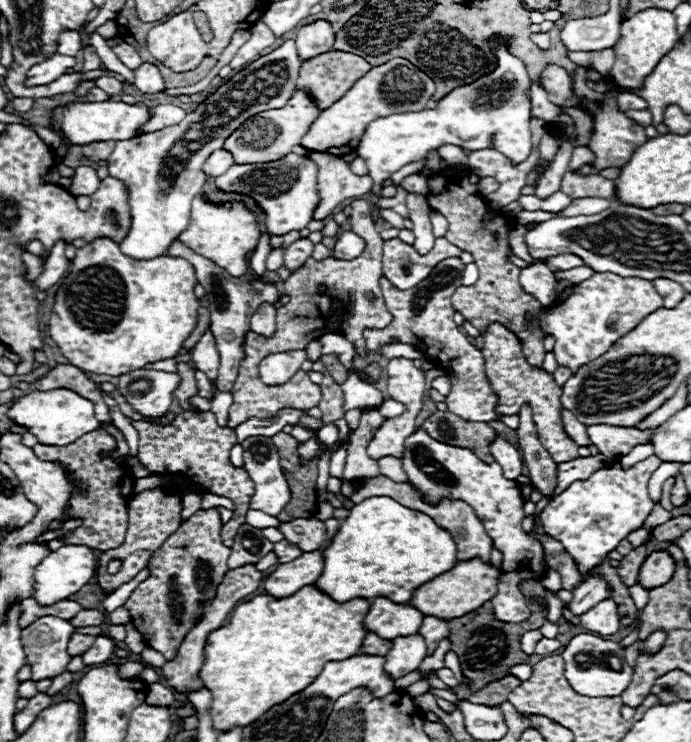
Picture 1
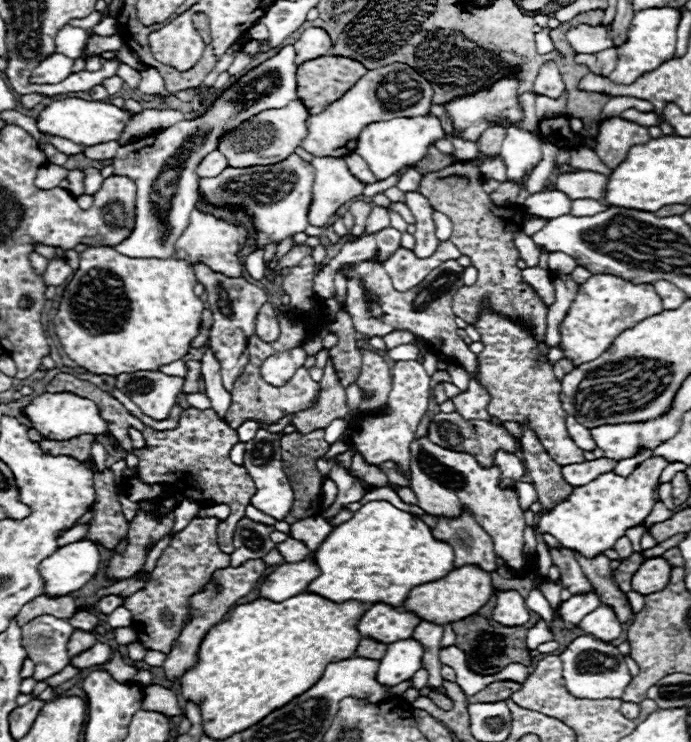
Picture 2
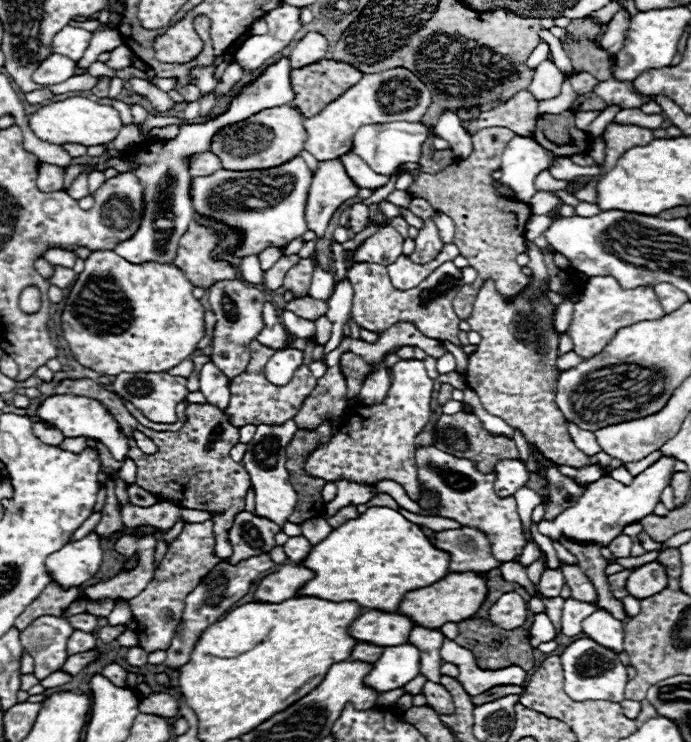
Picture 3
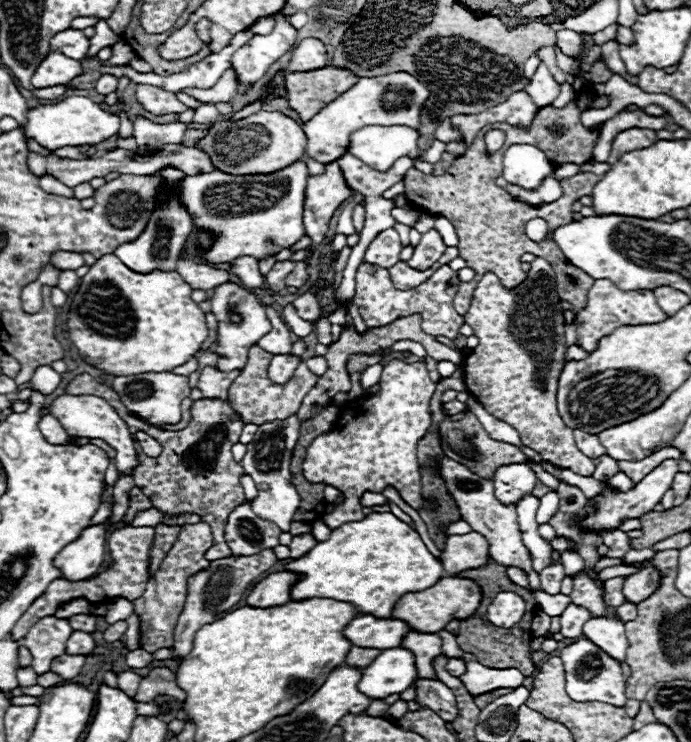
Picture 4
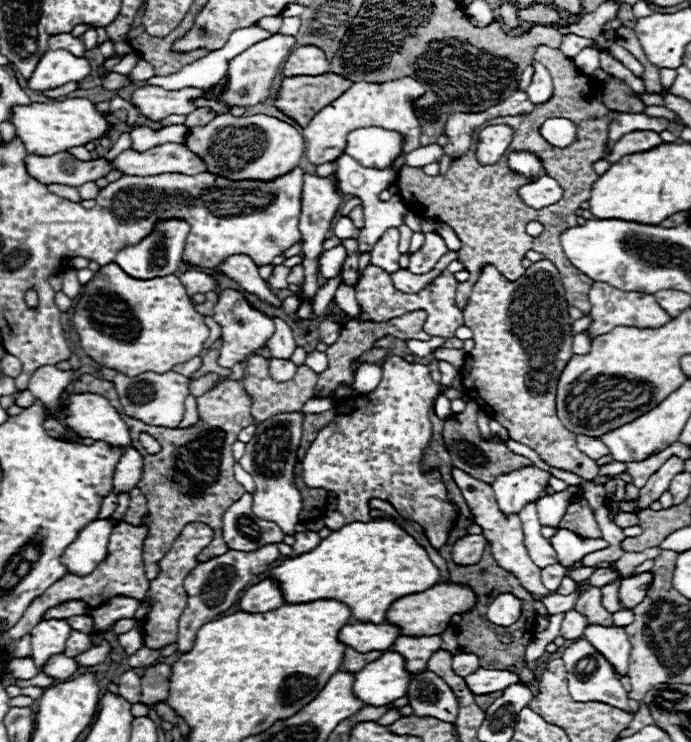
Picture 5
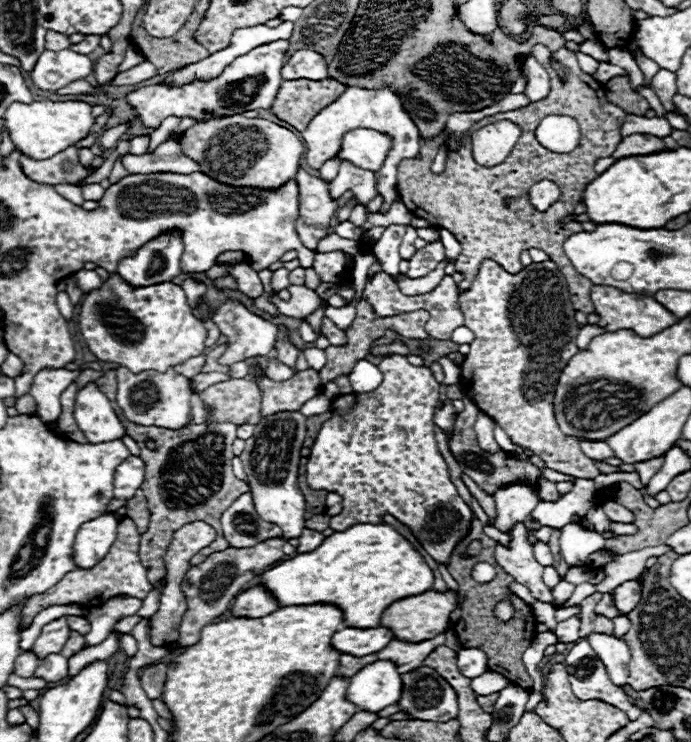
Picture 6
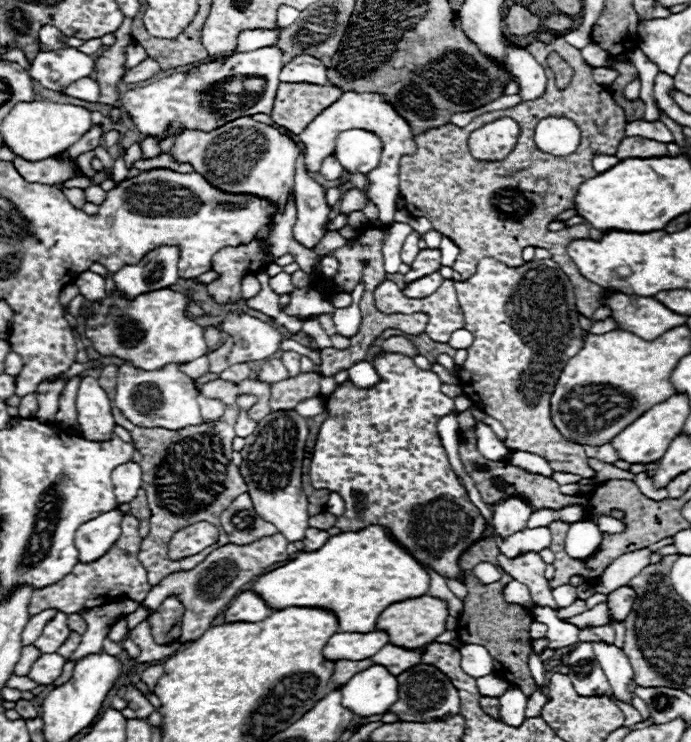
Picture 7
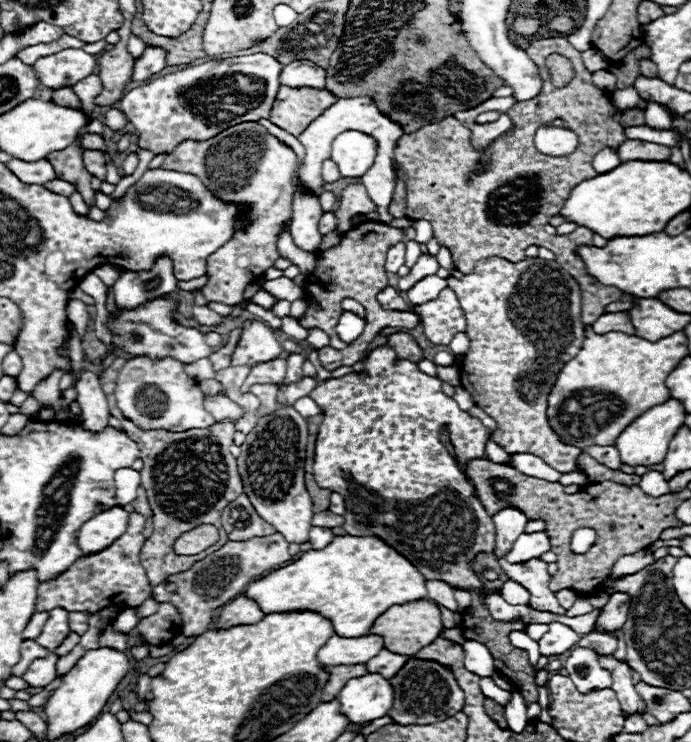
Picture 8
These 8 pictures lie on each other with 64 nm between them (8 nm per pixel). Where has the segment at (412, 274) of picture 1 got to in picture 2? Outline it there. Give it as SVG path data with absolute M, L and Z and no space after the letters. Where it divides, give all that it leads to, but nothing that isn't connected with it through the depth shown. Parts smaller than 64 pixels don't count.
M444 240L438 244L436 252L428 258L418 258L412 250L398 248L390 258L382 262L382 266L392 278L396 290L410 290L418 286L444 260L454 260L460 256L462 256L460 250L450 240Z

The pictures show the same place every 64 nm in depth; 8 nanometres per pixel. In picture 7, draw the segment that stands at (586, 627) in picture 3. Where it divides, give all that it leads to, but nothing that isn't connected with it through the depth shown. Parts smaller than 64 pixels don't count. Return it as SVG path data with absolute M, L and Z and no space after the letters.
M592 642L592 648L596 652L596 660L600 660L600 666L604 668L614 688L614 694L624 702L632 702L632 696L634 696L630 692L632 668L624 650L618 648L616 644L606 644L606 642Z

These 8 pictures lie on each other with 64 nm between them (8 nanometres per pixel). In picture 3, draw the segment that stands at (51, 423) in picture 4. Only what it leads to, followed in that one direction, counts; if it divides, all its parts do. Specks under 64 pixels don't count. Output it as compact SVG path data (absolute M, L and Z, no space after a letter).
M36 422L34 424L33 433L42 442L52 446L58 446L65 439L60 430L54 428L54 426L46 426L43 422Z

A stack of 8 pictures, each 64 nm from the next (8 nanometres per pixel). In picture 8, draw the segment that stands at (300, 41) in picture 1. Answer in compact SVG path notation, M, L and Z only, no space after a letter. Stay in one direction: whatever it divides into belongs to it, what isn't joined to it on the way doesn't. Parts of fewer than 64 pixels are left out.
M294 60L282 68L280 84L300 88L324 88L326 86L326 70L310 60Z

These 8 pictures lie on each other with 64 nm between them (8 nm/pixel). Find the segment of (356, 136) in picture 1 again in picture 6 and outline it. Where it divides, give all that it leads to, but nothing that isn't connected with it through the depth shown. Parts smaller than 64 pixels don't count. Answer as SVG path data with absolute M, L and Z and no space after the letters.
M352 86L338 100L328 104L318 116L314 116L314 120L310 120L308 128L304 132L300 132L300 138L306 144L306 162L312 168L320 168L326 160L332 160L334 156L338 156L340 146L342 146L342 138L352 128L376 128L378 132L388 132L388 136L392 136L392 140L394 140L394 148L392 148L388 160L384 162L384 168L375 172L376 188L384 196L382 210L386 210L398 198L396 174L398 174L400 160L412 158L420 150L418 126L414 124L410 114L404 110L400 96L396 92L392 92L392 88L370 90L370 88Z

